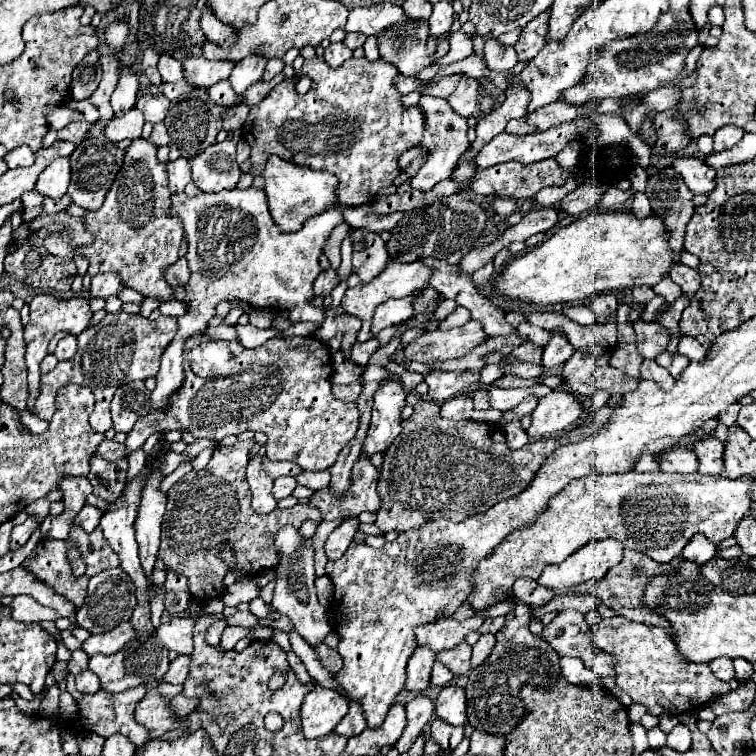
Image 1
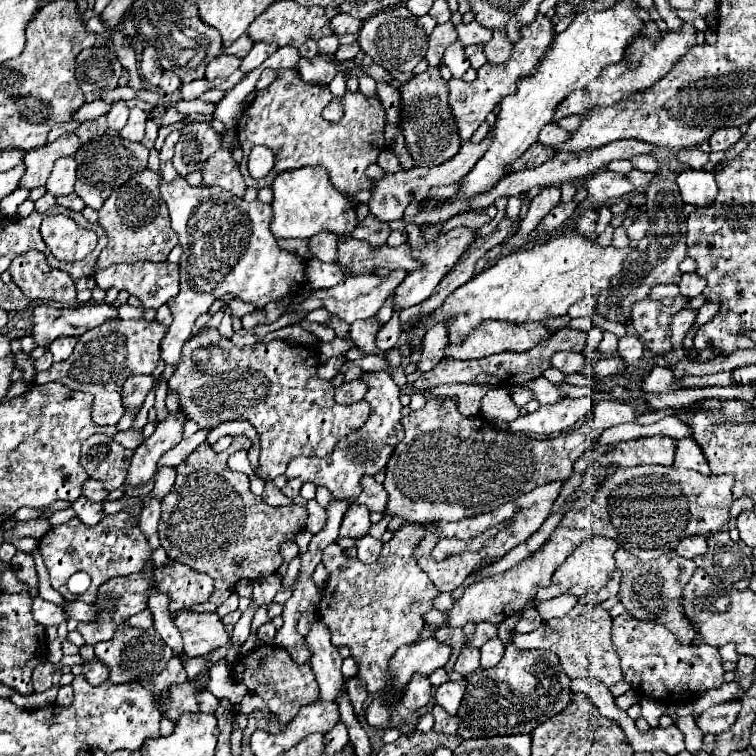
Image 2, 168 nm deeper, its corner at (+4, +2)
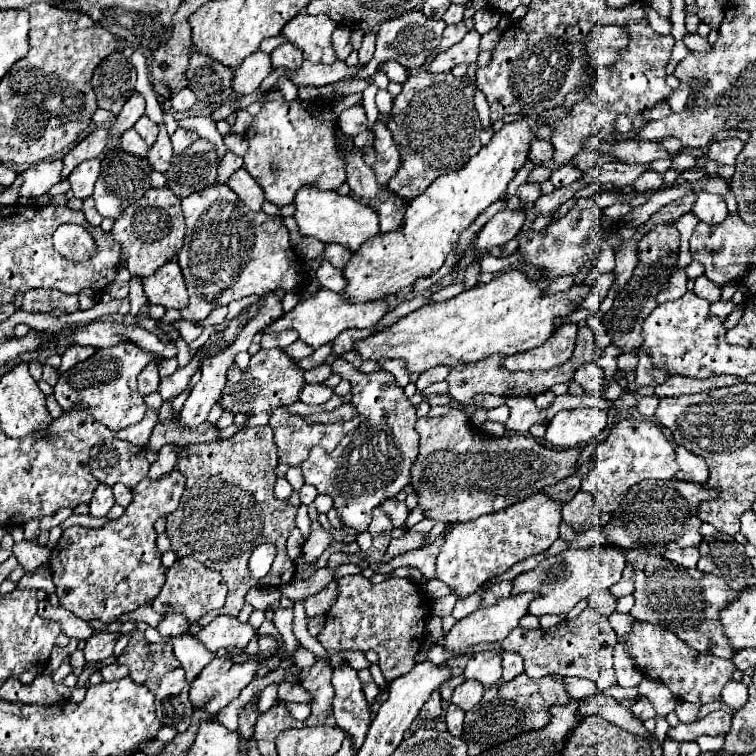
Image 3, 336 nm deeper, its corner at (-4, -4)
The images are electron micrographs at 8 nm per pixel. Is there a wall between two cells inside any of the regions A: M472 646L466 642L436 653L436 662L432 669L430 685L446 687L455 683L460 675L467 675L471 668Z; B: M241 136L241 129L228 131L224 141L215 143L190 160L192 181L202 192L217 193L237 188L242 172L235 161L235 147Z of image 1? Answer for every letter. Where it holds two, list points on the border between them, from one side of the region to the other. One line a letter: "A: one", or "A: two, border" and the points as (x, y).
A: two, border (436, 661), (442, 662), (456, 676)
B: one

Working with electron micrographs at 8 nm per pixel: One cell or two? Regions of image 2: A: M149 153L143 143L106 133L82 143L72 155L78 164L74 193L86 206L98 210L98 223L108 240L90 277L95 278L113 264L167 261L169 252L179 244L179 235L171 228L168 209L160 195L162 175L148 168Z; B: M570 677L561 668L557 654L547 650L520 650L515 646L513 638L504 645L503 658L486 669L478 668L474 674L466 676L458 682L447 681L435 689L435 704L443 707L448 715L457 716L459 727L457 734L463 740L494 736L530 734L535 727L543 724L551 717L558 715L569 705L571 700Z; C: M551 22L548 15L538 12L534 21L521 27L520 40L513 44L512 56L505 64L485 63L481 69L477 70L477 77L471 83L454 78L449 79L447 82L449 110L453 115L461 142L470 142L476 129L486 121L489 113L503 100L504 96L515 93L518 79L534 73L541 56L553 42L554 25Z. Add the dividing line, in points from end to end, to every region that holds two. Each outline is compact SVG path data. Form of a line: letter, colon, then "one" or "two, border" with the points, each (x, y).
A: two, border (147, 168), (144, 167), (134, 172), (97, 209)
B: two, border (465, 679), (466, 685), (456, 710), (456, 715)
C: one

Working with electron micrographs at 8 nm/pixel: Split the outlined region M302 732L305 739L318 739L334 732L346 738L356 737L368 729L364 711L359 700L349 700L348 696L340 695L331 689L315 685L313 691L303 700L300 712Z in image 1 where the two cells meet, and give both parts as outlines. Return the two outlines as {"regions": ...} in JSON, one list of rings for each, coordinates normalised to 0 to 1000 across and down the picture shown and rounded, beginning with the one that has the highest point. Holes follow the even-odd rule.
{"regions":[[[[417,906],[398,934],[397,950],[403,978],[421,978],[442,968],[459,944],[460,934],[460,921]]],[[[462,926],[462,934],[456,948],[448,954],[442,970],[458,976],[471,975],[487,964],[481,940],[475,926]]]]}

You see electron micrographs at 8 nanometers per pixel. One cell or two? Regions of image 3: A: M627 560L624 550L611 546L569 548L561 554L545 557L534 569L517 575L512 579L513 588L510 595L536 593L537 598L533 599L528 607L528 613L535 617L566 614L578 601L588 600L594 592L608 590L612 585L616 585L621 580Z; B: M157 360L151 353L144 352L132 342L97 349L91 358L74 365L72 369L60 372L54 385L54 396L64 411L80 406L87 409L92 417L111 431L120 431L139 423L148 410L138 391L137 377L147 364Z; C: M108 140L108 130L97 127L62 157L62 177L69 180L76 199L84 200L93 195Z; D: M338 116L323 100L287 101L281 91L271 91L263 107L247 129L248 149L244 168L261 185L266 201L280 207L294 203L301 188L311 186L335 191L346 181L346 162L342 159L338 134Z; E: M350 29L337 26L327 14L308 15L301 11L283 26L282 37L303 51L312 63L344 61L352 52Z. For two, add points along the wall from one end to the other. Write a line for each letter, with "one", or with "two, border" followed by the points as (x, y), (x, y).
A: one
B: one
C: two, border (102, 156), (83, 160), (68, 175), (68, 179)
D: one
E: two, border (338, 26), (330, 36), (332, 50), (337, 59)

